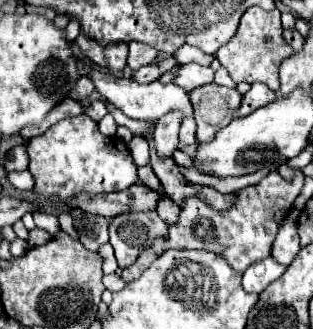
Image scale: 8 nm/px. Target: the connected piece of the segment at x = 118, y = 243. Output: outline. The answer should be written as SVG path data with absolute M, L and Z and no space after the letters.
M133 212L133 214L119 214L111 222L111 246L115 248L115 258L119 268L129 268L139 258L143 248L151 246L153 240L167 236L167 224L157 216L157 212Z

